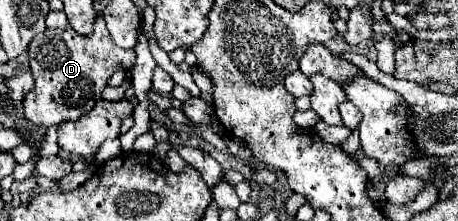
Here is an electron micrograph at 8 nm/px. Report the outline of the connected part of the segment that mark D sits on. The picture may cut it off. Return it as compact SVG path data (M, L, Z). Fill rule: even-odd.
M96 18L92 38L82 38L80 34L74 34L72 28L46 28L38 34L28 46L34 88L24 98L24 118L50 128L52 124L78 120L90 112L100 100L110 76L116 70L132 70L136 62L134 50L114 46L108 36L104 18Z

